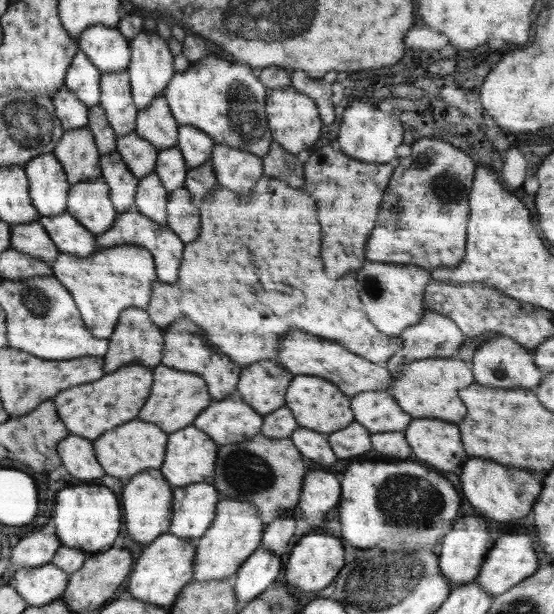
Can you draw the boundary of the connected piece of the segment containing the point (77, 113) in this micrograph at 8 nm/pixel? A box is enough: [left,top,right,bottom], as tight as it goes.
[54,86,89,132]

